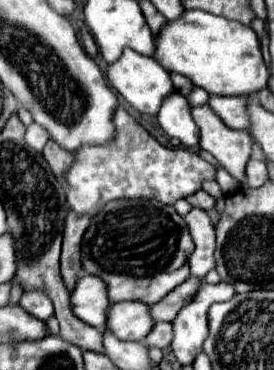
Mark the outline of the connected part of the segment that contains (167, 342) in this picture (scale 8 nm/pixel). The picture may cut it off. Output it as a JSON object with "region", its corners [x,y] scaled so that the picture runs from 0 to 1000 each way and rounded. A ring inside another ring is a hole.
{"region":[[[573,870],[566,886],[544,897],[544,908],[522,919],[522,930],[609,941],[609,935],[624,935],[624,919],[631,919],[631,881],[609,870]]]}

